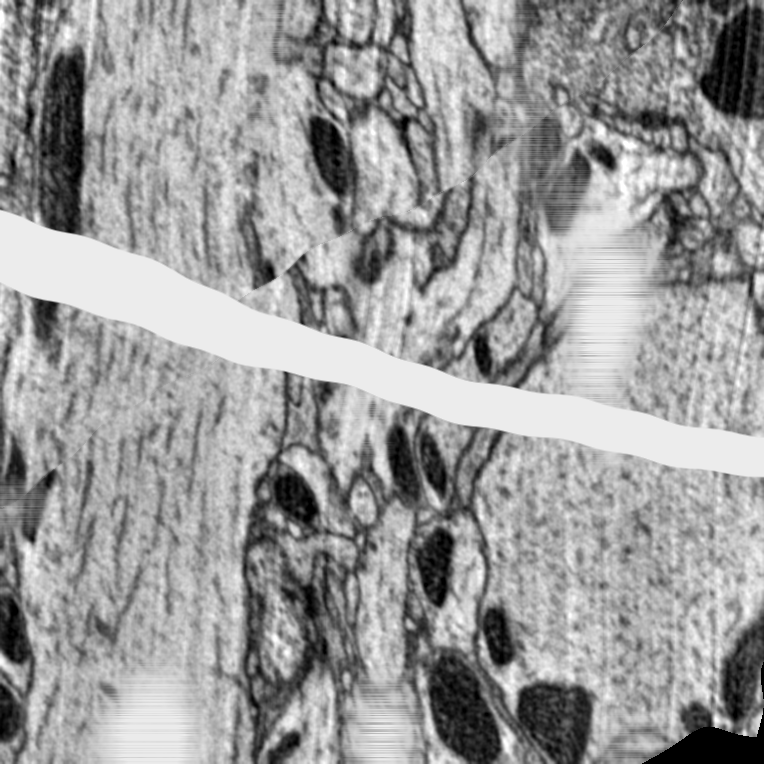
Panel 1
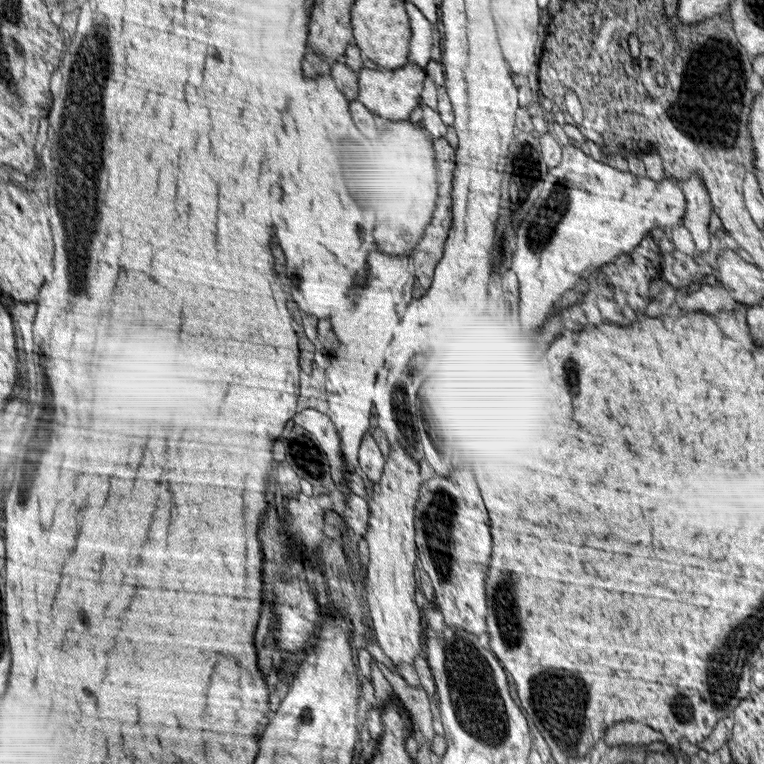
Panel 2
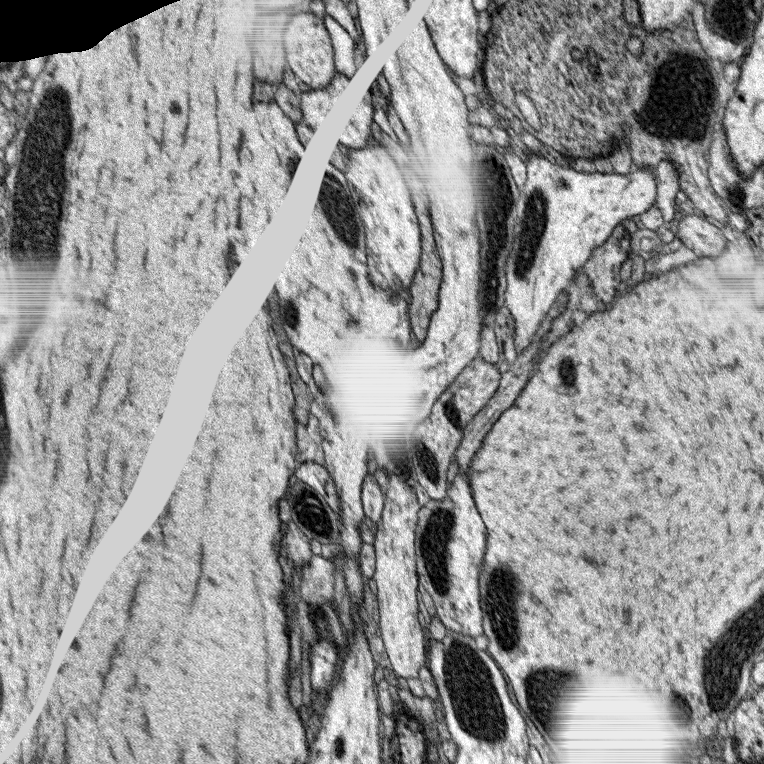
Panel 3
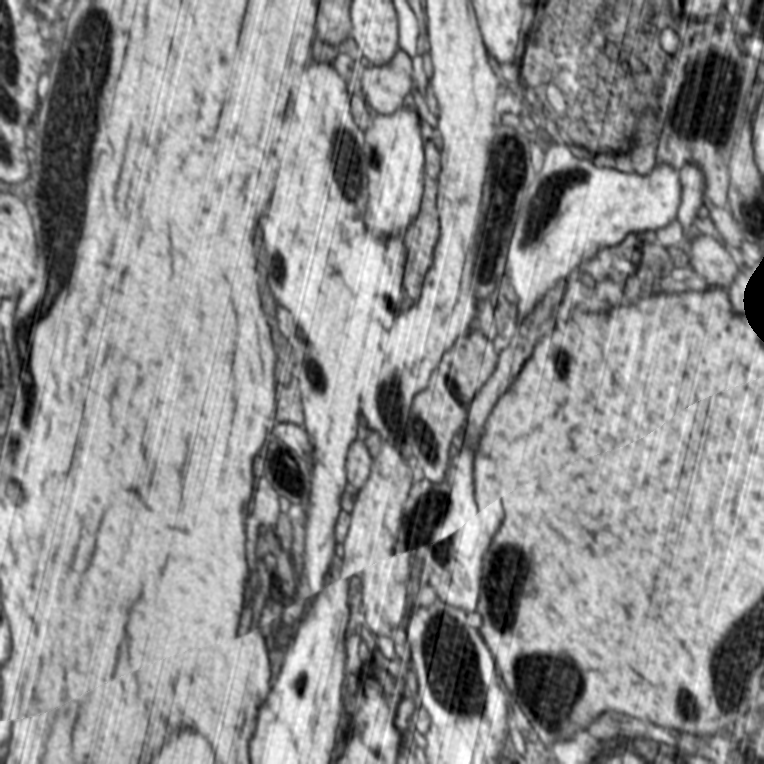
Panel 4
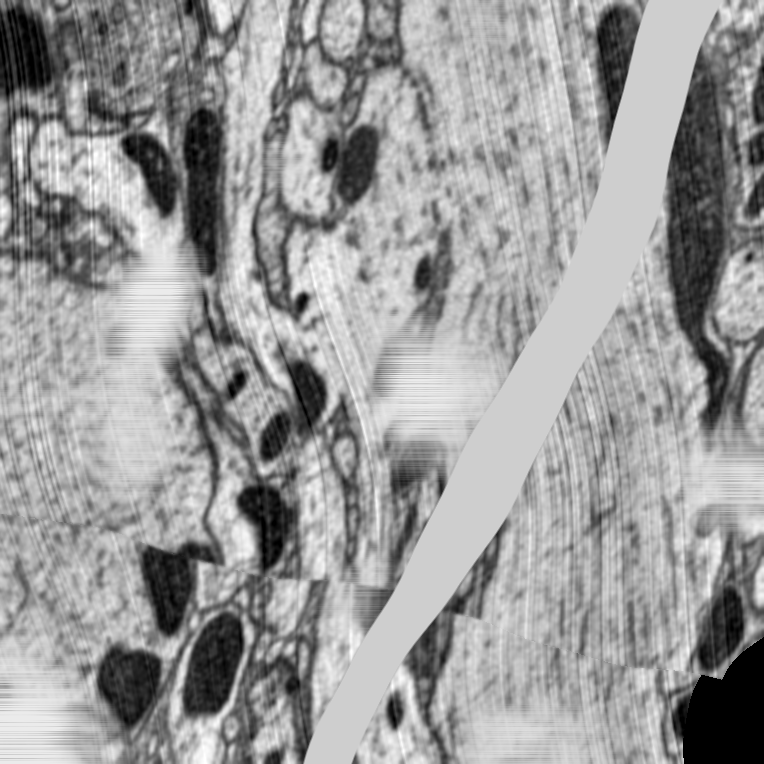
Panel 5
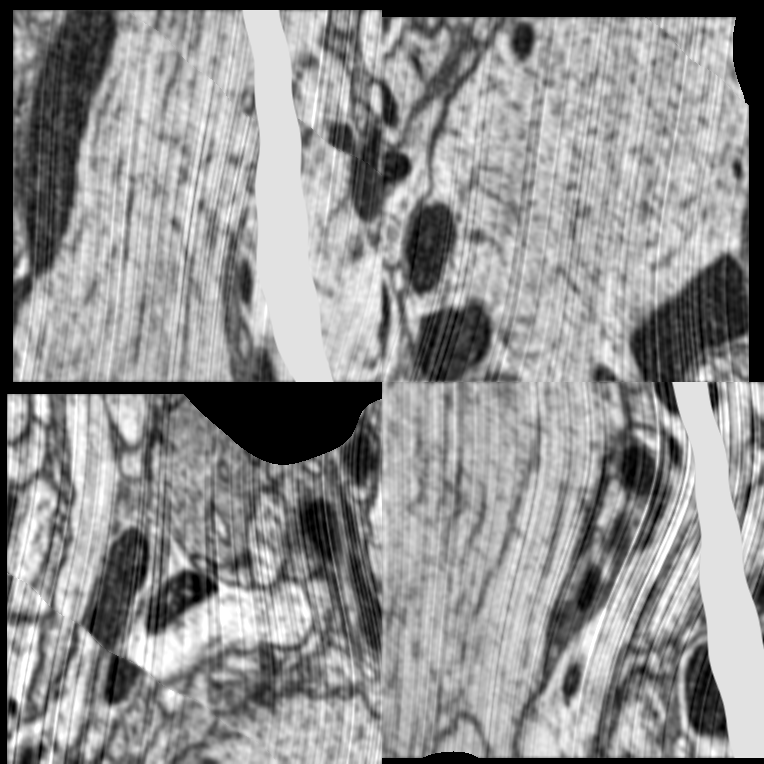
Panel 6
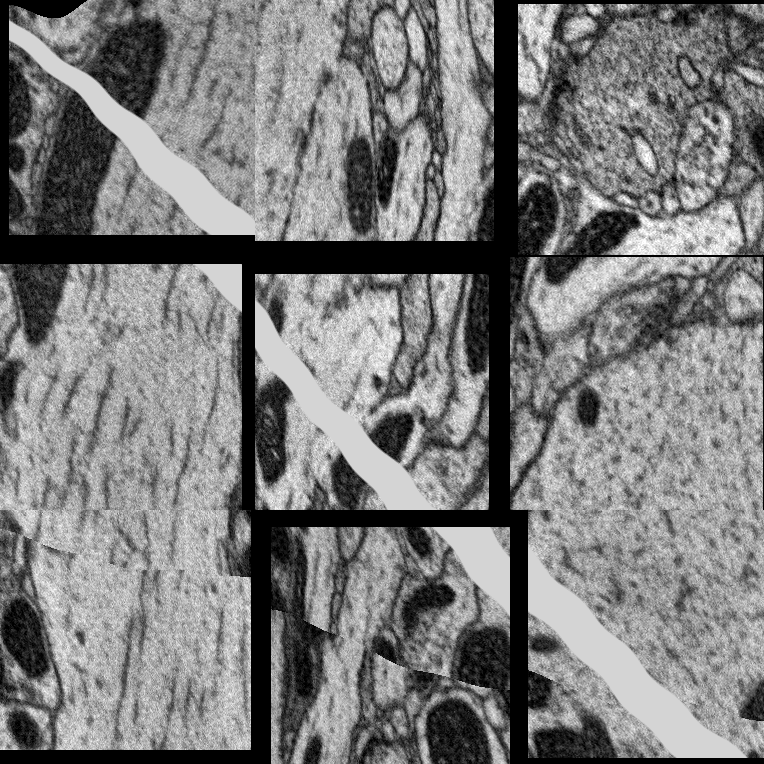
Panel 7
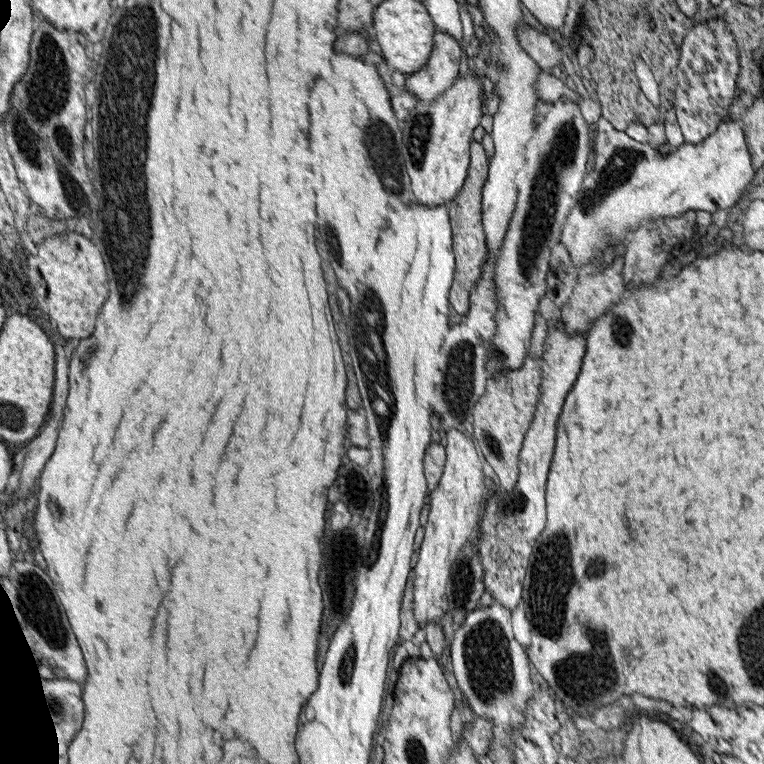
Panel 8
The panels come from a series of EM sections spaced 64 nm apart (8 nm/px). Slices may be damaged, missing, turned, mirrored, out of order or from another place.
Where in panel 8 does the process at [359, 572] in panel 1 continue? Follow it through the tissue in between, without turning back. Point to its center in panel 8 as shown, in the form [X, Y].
[454, 518]

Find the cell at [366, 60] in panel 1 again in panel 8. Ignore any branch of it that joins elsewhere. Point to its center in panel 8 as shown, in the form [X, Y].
[439, 75]

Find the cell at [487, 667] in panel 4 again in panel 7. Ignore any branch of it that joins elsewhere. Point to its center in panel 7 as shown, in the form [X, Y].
[465, 763]

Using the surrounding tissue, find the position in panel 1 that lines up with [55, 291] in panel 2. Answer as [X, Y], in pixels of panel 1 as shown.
[19, 352]

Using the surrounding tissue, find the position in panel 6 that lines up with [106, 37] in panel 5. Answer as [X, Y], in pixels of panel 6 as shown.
[238, 504]

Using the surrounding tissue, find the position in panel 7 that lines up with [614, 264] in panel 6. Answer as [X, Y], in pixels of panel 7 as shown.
[728, 646]

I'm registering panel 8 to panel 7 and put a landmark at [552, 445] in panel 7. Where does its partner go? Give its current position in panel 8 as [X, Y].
[590, 374]

